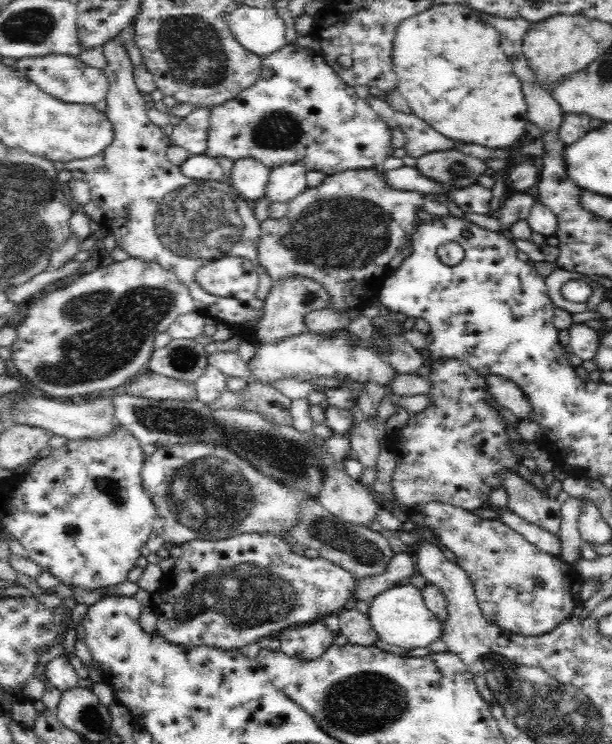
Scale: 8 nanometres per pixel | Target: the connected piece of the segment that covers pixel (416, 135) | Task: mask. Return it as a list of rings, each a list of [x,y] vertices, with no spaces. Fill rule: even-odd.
[[[369,95],[366,103],[374,109],[388,129],[400,128],[404,133],[404,149],[410,159],[418,160],[426,154],[456,149],[463,144],[460,140],[451,140],[443,136],[413,112],[406,114],[392,109],[385,98]]]

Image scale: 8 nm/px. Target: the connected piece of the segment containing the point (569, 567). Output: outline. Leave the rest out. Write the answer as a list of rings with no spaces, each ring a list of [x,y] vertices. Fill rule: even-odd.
[[[428,501],[410,508],[410,514],[422,514],[423,526],[431,528],[427,536],[438,546],[454,552],[456,564],[464,569],[473,584],[476,599],[484,619],[496,624],[503,631],[523,636],[541,636],[557,628],[564,620],[571,618],[581,603],[578,576],[573,563],[561,560],[559,556],[540,551],[526,541],[522,534],[497,519],[484,519],[462,507],[440,501]]]

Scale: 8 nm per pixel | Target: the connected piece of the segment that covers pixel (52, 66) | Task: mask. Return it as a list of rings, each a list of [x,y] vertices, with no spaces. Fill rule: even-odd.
[[[70,55],[34,56],[16,60],[14,68],[28,77],[40,90],[70,104],[96,104],[108,94],[109,82],[102,69],[84,64],[78,57]]]

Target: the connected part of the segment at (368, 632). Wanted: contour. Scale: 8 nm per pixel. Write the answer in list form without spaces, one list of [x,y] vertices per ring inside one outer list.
[[[353,605],[337,613],[339,632],[348,639],[349,644],[358,646],[374,646],[378,634],[369,622],[368,616],[361,614]]]

